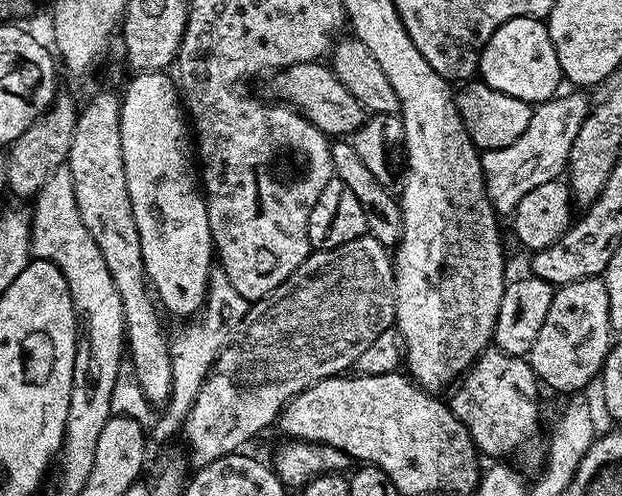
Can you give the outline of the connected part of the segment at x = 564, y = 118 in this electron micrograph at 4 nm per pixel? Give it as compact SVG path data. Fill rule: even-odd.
M569 91L573 92L566 96L558 94L536 105L527 130L523 130L515 142L506 148L491 148L480 153L485 190L498 213L512 214L523 194L531 194L535 186L556 180L566 171L575 134L579 134L579 126L591 111L591 100L581 93L584 91Z

